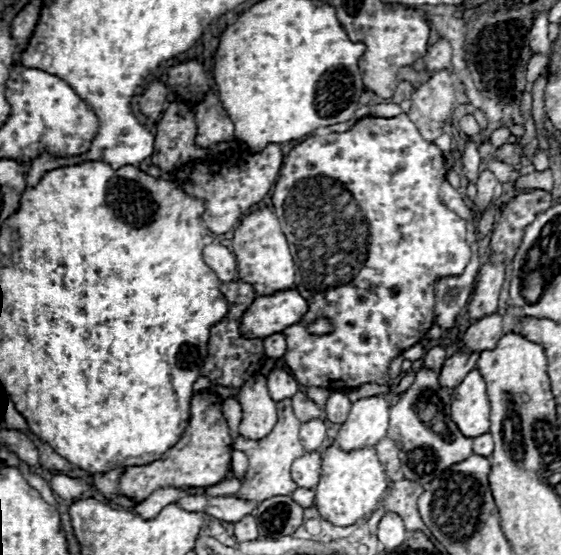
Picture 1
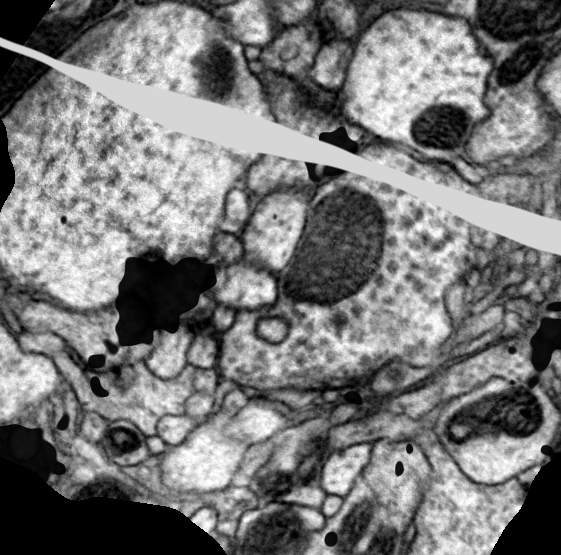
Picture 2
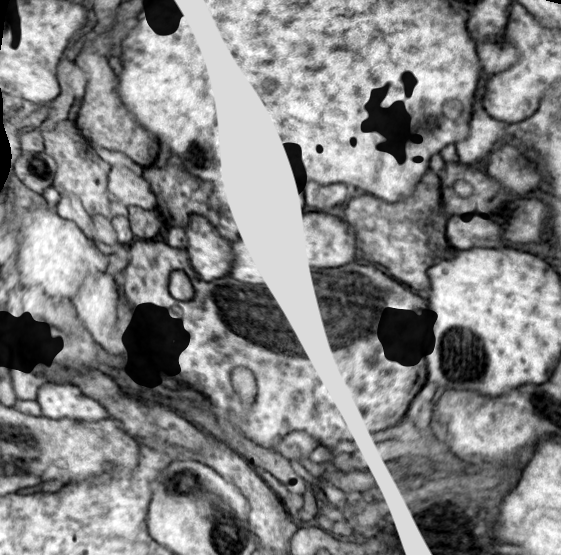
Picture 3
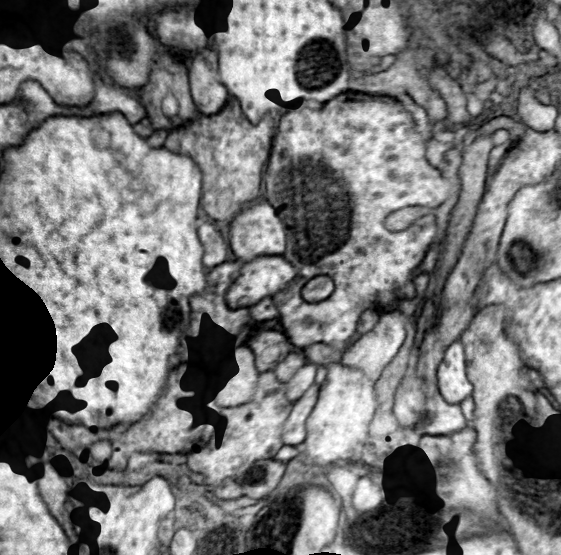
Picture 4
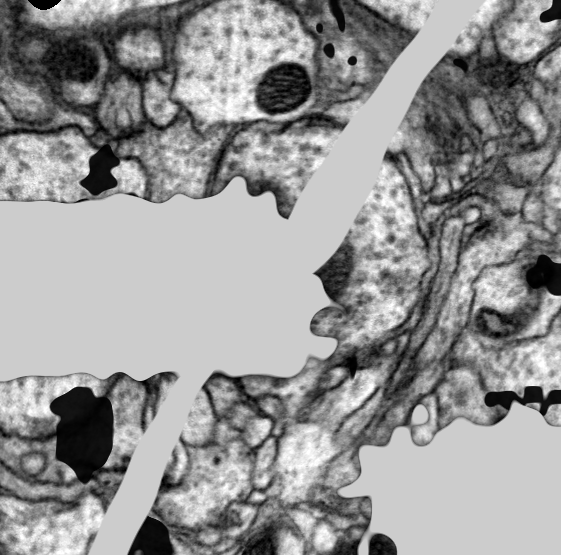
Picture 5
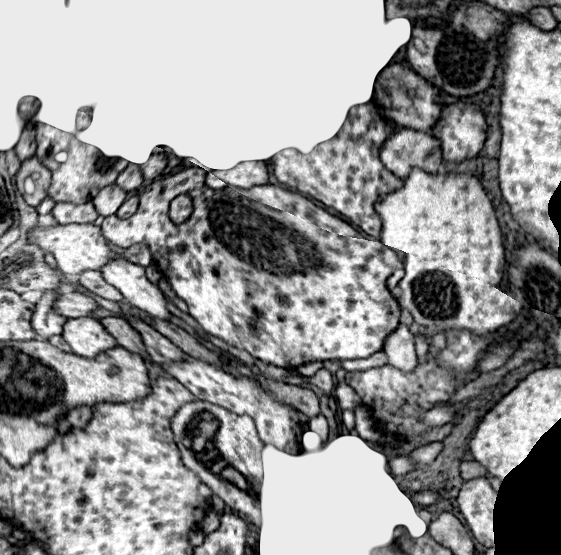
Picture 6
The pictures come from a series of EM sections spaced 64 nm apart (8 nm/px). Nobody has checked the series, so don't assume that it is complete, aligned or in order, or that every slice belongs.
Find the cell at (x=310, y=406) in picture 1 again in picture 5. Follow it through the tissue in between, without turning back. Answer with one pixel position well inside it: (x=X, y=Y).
(x=241, y=412)

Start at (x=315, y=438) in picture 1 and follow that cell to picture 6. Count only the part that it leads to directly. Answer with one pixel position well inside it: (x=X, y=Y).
(x=109, y=201)

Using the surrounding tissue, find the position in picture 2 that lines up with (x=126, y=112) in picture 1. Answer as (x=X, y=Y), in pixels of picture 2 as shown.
(x=269, y=0)

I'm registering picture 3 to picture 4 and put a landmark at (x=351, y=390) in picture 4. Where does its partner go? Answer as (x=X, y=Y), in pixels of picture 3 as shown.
(x=79, y=274)

